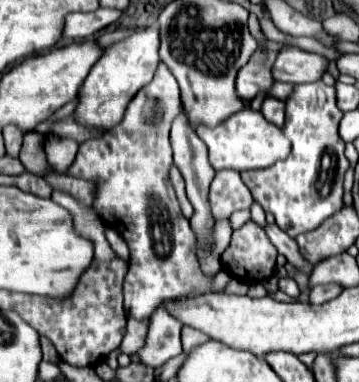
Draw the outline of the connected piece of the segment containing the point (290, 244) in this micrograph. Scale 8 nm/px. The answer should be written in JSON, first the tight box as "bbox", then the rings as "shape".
{"bbox":[265,225,313,275],"shape":[[[267,225],[267,229],[265,229],[265,231],[267,231],[269,241],[277,247],[277,251],[279,251],[281,255],[285,255],[285,257],[287,257],[287,261],[289,261],[295,269],[299,269],[299,271],[303,271],[303,273],[311,275],[313,265],[305,263],[303,255],[299,253],[299,247],[297,247],[295,239],[291,239],[287,233],[283,233],[277,225]]]}

